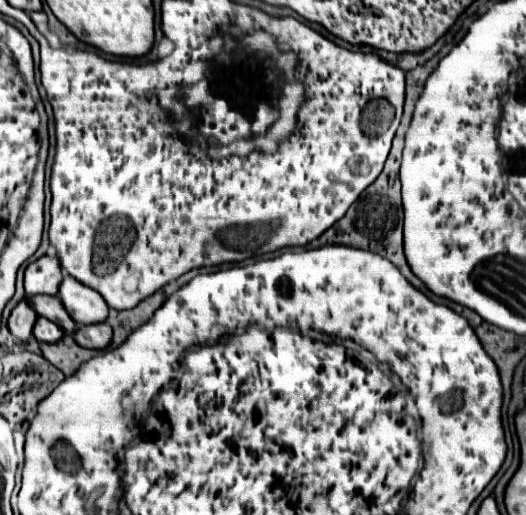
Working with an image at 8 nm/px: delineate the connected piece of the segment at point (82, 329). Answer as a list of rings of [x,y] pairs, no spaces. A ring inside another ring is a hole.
[[[106,322],[104,324],[90,324],[90,326],[78,324],[74,340],[84,348],[102,350],[104,346],[108,346],[112,342],[112,328]]]

